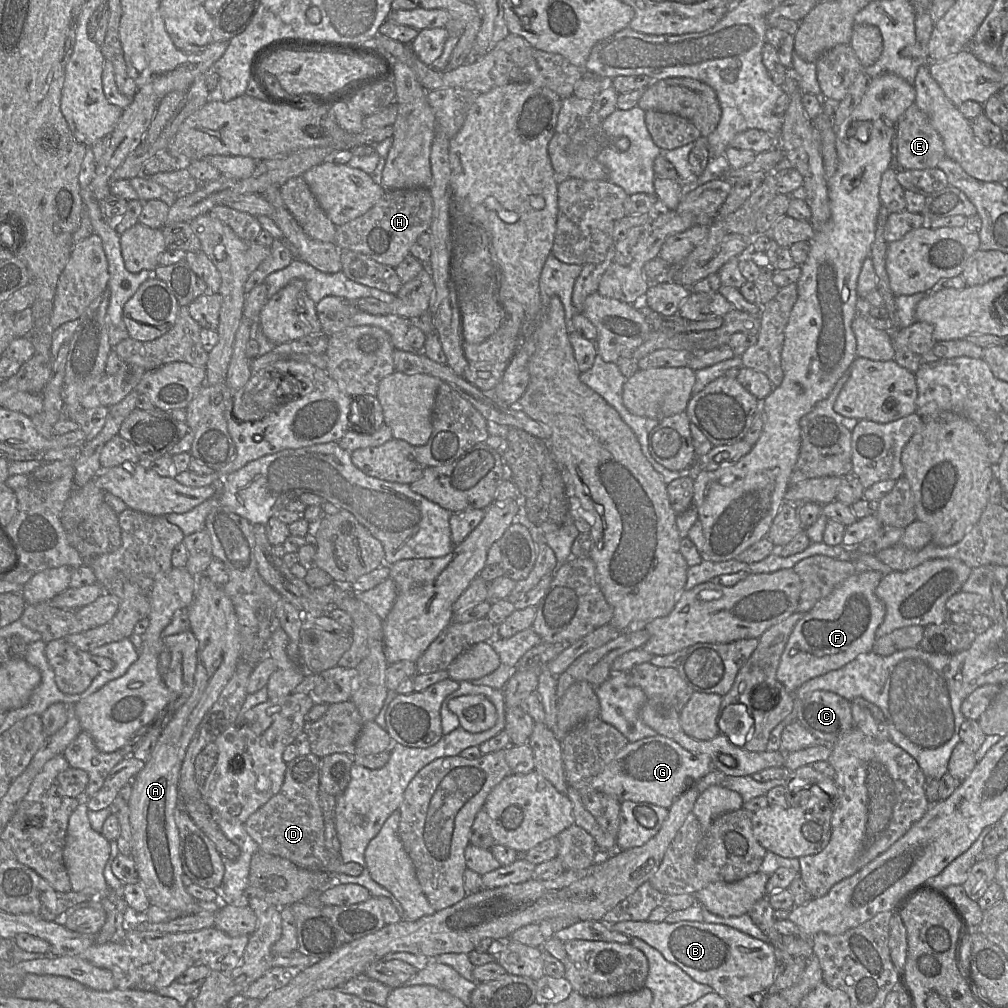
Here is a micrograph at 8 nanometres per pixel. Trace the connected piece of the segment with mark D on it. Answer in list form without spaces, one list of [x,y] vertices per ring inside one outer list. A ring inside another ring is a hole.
[[[313,753],[299,755],[288,762],[279,792],[245,822],[248,834],[261,851],[285,858],[301,868],[317,871],[327,866],[329,855],[319,802],[320,770],[321,758]]]

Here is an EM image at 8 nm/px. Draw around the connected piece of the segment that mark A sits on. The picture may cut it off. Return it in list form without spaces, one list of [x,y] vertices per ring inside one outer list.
[[[206,574],[195,576],[193,600],[186,611],[190,621],[189,629],[198,640],[193,691],[163,730],[142,770],[132,779],[128,806],[132,857],[139,883],[142,884],[150,903],[166,910],[192,915],[199,913],[198,901],[186,890],[186,886],[191,885],[192,881],[182,868],[180,836],[175,821],[175,811],[180,802],[180,771],[198,726],[217,701],[240,662],[241,638],[232,601],[222,586],[213,582]]]

